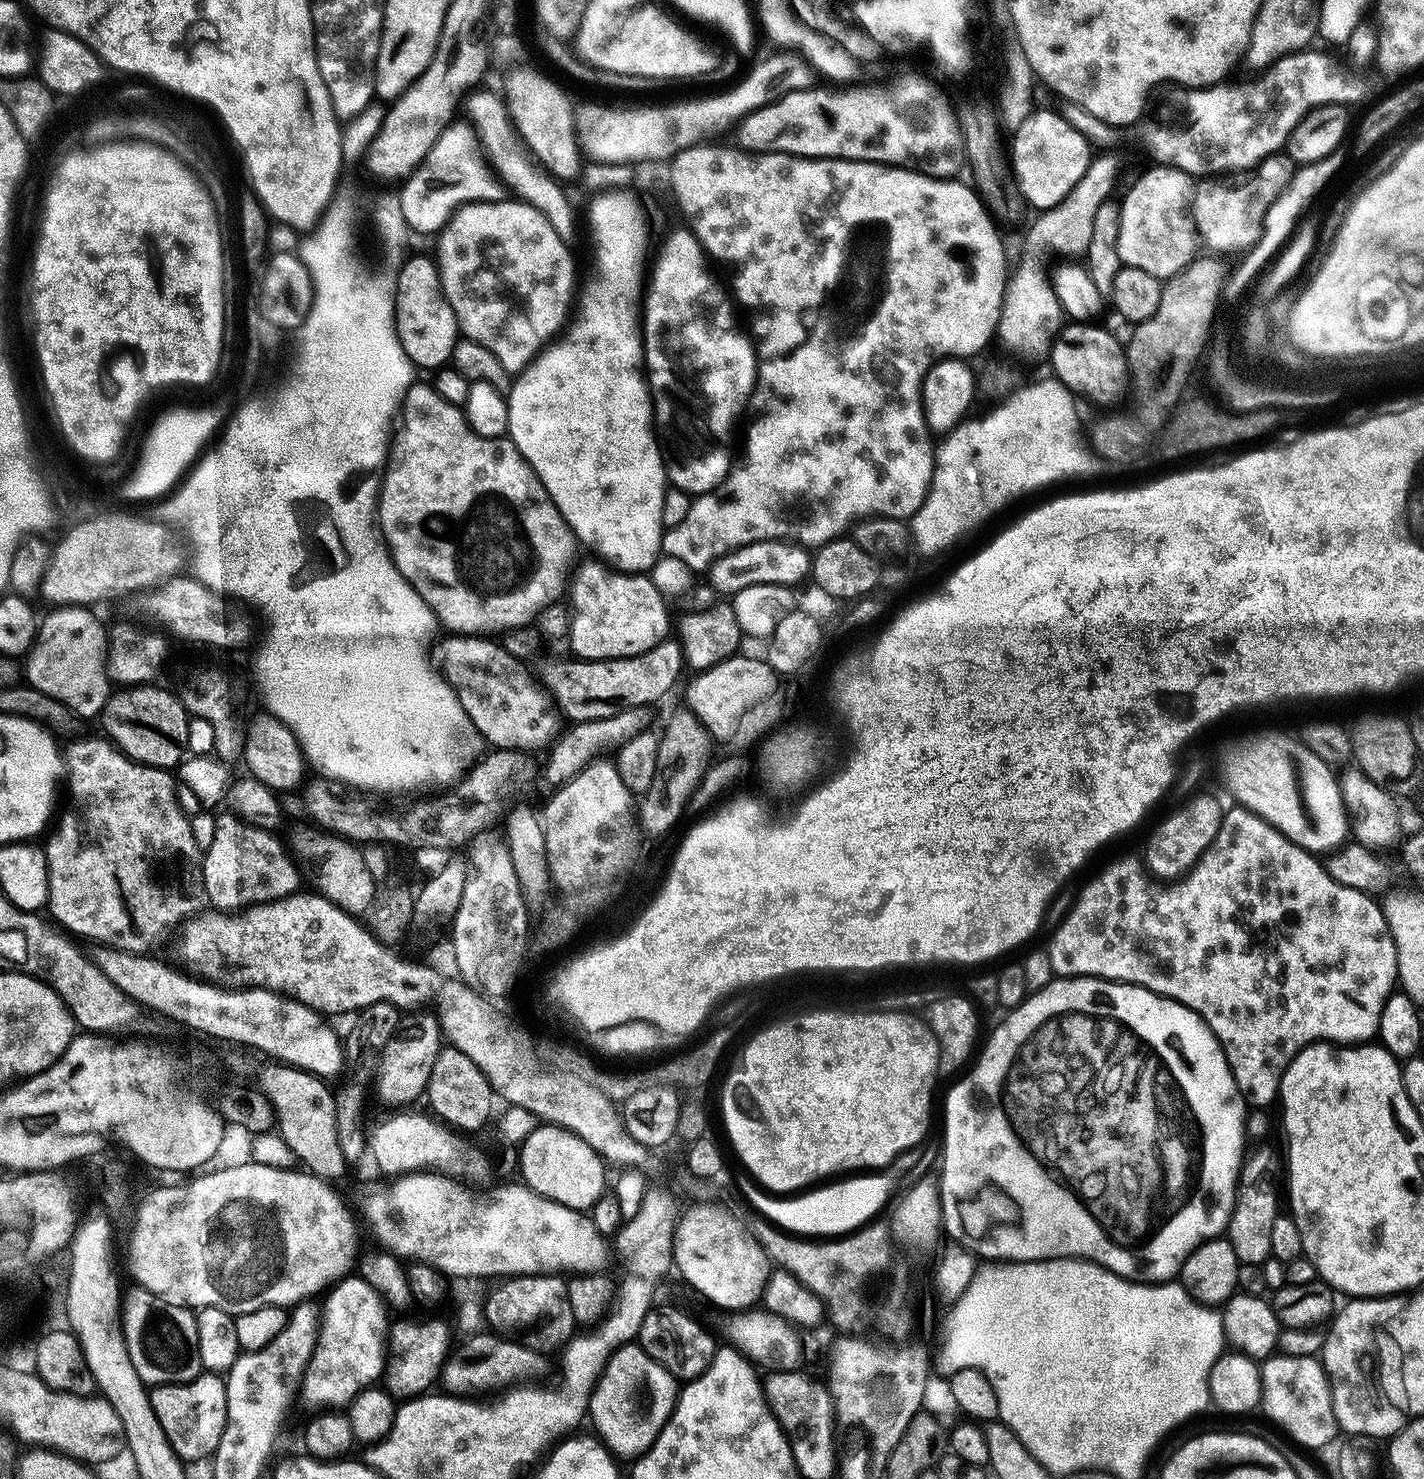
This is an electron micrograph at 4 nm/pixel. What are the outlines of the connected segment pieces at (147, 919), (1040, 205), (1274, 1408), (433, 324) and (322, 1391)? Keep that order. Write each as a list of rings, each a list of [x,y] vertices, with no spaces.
[[[99,739],[76,740],[62,752],[68,809],[60,821],[58,816],[52,837],[43,845],[48,863],[46,908],[61,924],[59,927],[69,928],[73,937],[85,936],[100,946],[144,954],[156,936],[167,928],[175,929],[205,907],[202,850],[194,842],[191,819],[176,803],[177,781],[173,773],[131,760],[115,744]]]
[[[1033,110],[1010,136],[1010,159],[1012,175],[1025,201],[1036,210],[1053,208],[1078,186],[1078,178],[1086,174],[1094,159],[1093,149],[1086,138],[1062,118],[1059,111],[1039,112]]]
[[[1273,1354],[1260,1364],[1260,1403],[1259,1407],[1293,1440],[1292,1444],[1301,1449],[1324,1448],[1335,1436],[1338,1425],[1332,1405],[1332,1385],[1324,1372],[1324,1365],[1316,1356],[1282,1356]]]
[[[431,255],[412,256],[396,273],[396,336],[417,369],[439,370],[452,359],[458,339],[454,312],[441,290],[439,272]]]
[[[359,1274],[337,1280],[323,1300],[316,1345],[298,1388],[310,1399],[320,1399],[325,1409],[340,1410],[351,1404],[363,1388],[373,1387],[381,1379],[390,1319],[384,1301]]]

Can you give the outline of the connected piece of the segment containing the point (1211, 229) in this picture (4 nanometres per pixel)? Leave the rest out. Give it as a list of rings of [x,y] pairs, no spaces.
[[[1281,150],[1256,165],[1245,184],[1216,184],[1220,182],[1212,178],[1197,183],[1191,209],[1199,239],[1203,243],[1205,240],[1212,247],[1209,249],[1218,254],[1224,254],[1226,250],[1234,252],[1238,248],[1242,248],[1241,250],[1252,248],[1263,233],[1268,205],[1282,194],[1282,190],[1291,182],[1292,173],[1297,167],[1296,161],[1288,156],[1287,151]]]

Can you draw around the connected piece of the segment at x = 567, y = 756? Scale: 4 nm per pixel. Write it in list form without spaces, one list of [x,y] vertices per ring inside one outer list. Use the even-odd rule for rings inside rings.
[[[631,708],[622,710],[610,718],[598,718],[590,722],[575,722],[571,725],[572,729],[561,731],[558,739],[551,745],[548,756],[548,766],[546,772],[548,780],[553,786],[560,786],[572,779],[572,777],[583,771],[592,761],[599,761],[605,754],[618,750],[630,738],[638,734],[649,731],[652,720],[651,711],[648,708]]]

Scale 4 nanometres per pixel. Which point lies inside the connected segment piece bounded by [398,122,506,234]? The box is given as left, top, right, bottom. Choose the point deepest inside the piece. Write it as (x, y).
(457, 171)

